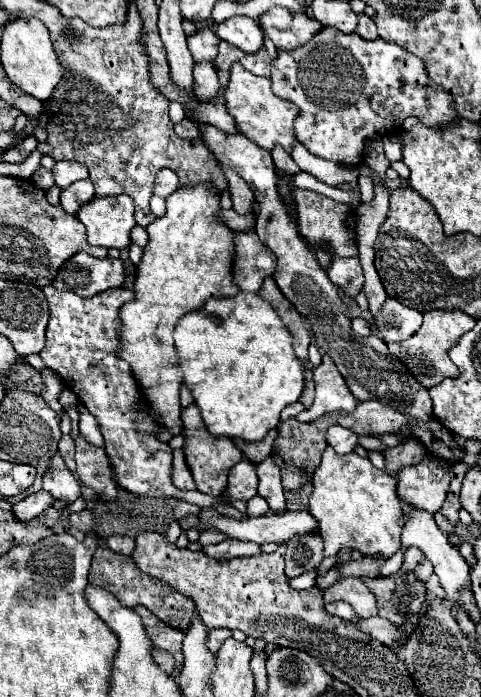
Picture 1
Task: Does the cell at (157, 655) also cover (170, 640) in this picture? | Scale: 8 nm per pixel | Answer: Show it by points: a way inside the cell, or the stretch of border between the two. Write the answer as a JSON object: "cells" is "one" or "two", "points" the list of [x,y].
{"cells":"two","points":[[155,647],[170,652],[170,654],[172,654],[172,656],[174,657],[175,668],[173,671],[173,675]]}

